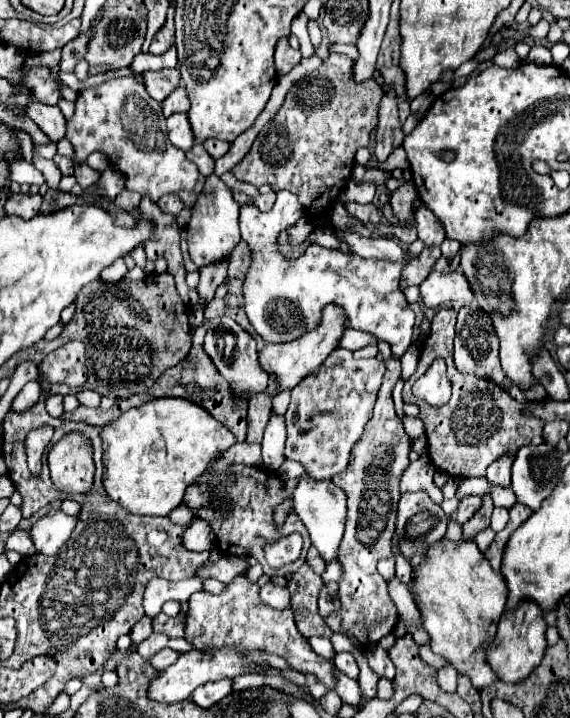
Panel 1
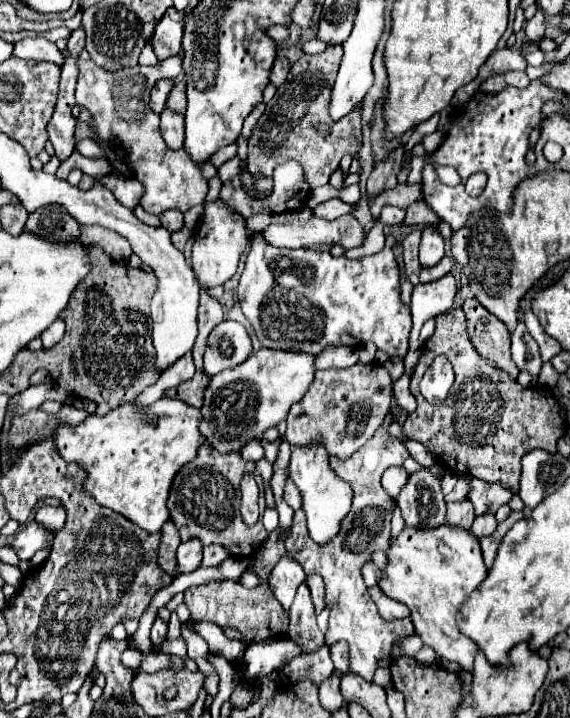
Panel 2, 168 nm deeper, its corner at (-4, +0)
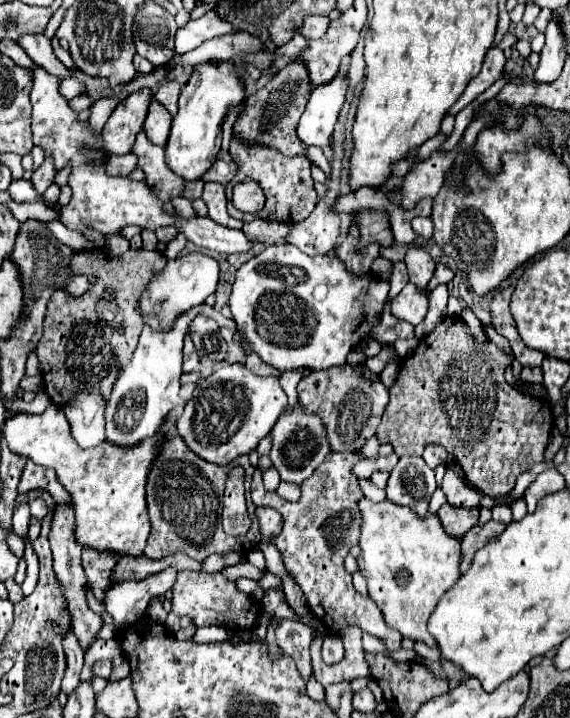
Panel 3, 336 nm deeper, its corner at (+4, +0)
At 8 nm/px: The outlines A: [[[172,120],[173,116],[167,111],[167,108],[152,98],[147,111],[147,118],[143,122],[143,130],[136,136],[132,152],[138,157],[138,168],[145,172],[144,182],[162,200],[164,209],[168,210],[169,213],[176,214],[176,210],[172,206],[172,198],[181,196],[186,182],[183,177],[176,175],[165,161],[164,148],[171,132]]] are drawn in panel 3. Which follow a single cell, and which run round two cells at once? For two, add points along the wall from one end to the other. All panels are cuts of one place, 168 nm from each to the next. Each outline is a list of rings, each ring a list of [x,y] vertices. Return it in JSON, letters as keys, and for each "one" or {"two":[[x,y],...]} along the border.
{"A":{"two":[[143,129],[143,132],[154,144],[164,147]]}}

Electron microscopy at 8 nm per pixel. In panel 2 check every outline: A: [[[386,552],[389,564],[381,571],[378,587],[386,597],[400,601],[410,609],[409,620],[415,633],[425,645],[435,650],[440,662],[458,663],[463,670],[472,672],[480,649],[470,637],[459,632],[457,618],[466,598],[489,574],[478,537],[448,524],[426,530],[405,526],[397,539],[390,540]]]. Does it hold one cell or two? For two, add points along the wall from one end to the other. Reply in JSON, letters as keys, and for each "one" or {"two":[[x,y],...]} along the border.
{"A":"one"}

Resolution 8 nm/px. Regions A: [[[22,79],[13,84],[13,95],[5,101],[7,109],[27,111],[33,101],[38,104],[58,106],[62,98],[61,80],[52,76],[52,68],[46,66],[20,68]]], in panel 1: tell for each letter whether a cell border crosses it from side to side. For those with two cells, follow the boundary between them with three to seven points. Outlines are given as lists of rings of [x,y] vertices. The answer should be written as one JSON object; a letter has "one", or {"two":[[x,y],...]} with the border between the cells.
{"A":"one"}

